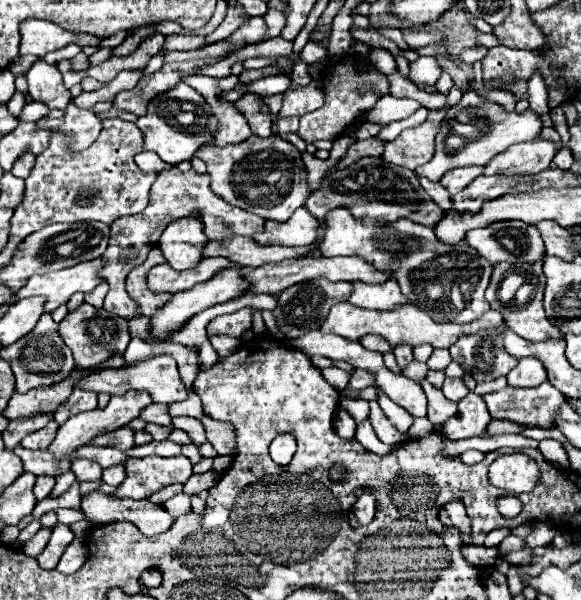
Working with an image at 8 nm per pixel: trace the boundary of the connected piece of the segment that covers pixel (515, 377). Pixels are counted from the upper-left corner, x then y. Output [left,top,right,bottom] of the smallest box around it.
[508,357,546,387]

